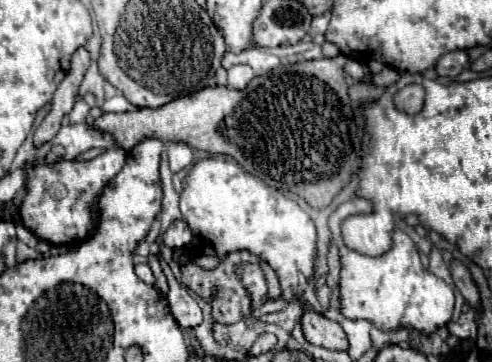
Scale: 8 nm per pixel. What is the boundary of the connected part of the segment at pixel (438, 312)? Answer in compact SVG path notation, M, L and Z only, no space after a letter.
M358 196L340 204L330 214L330 230L334 234L334 242L338 244L340 256L342 256L342 272L340 272L342 314L352 320L366 318L374 322L380 330L410 326L424 334L430 334L436 328L448 324L454 310L454 292L444 280L436 278L434 274L422 268L418 248L414 246L414 242L406 232L402 232L400 228L394 228L392 250L374 258L358 254L342 244L340 220L344 220L354 212L372 212L372 202Z

